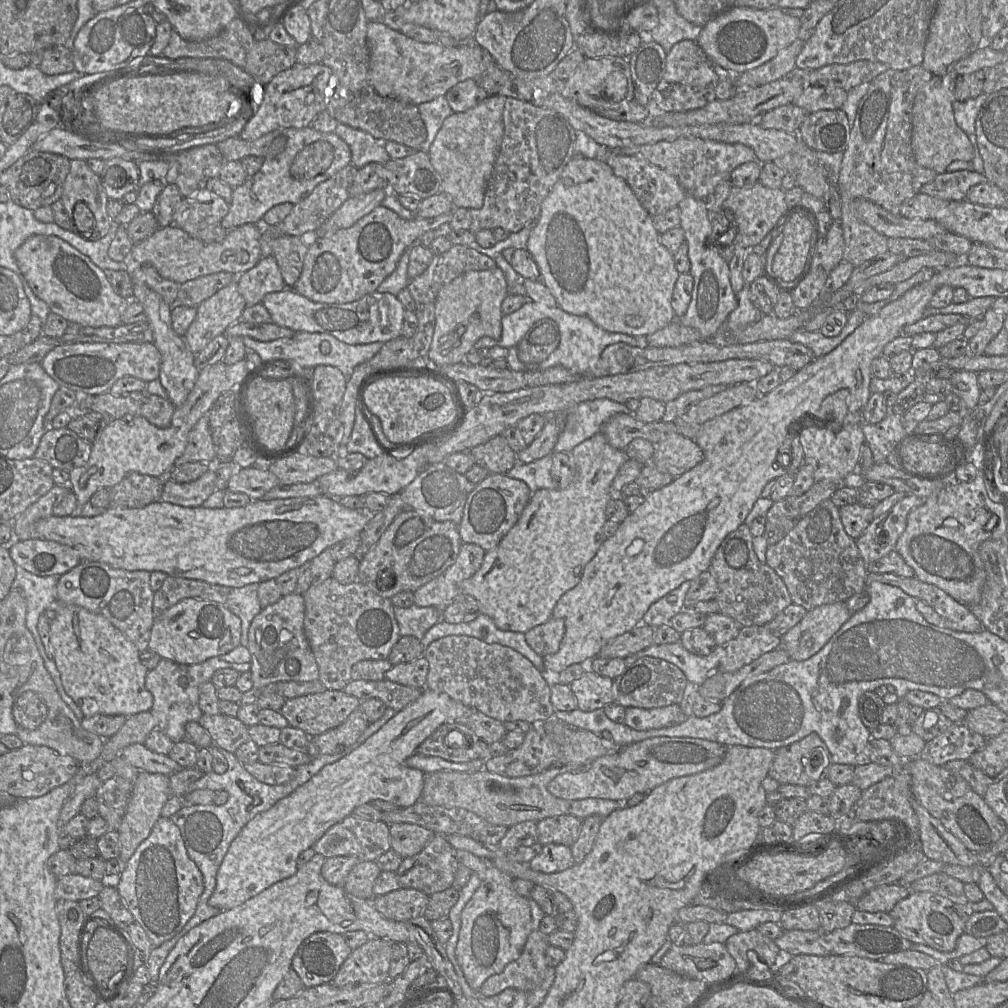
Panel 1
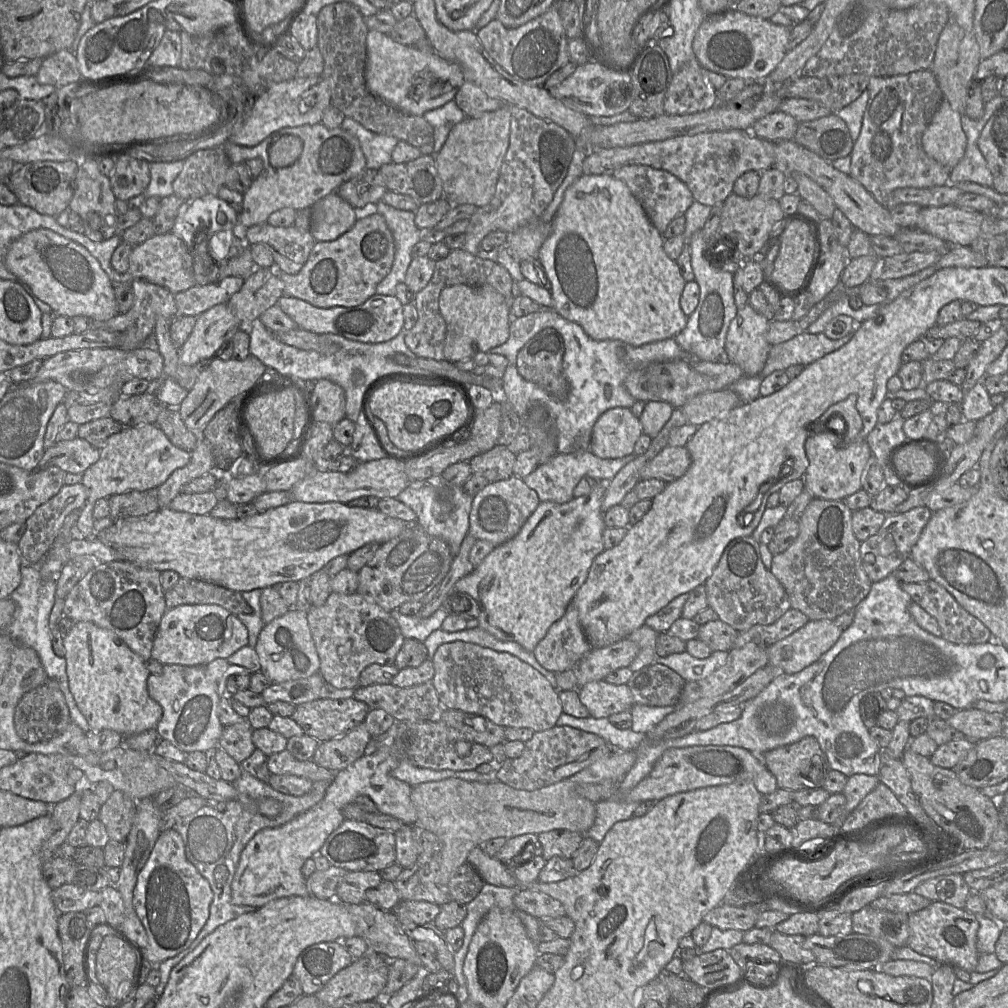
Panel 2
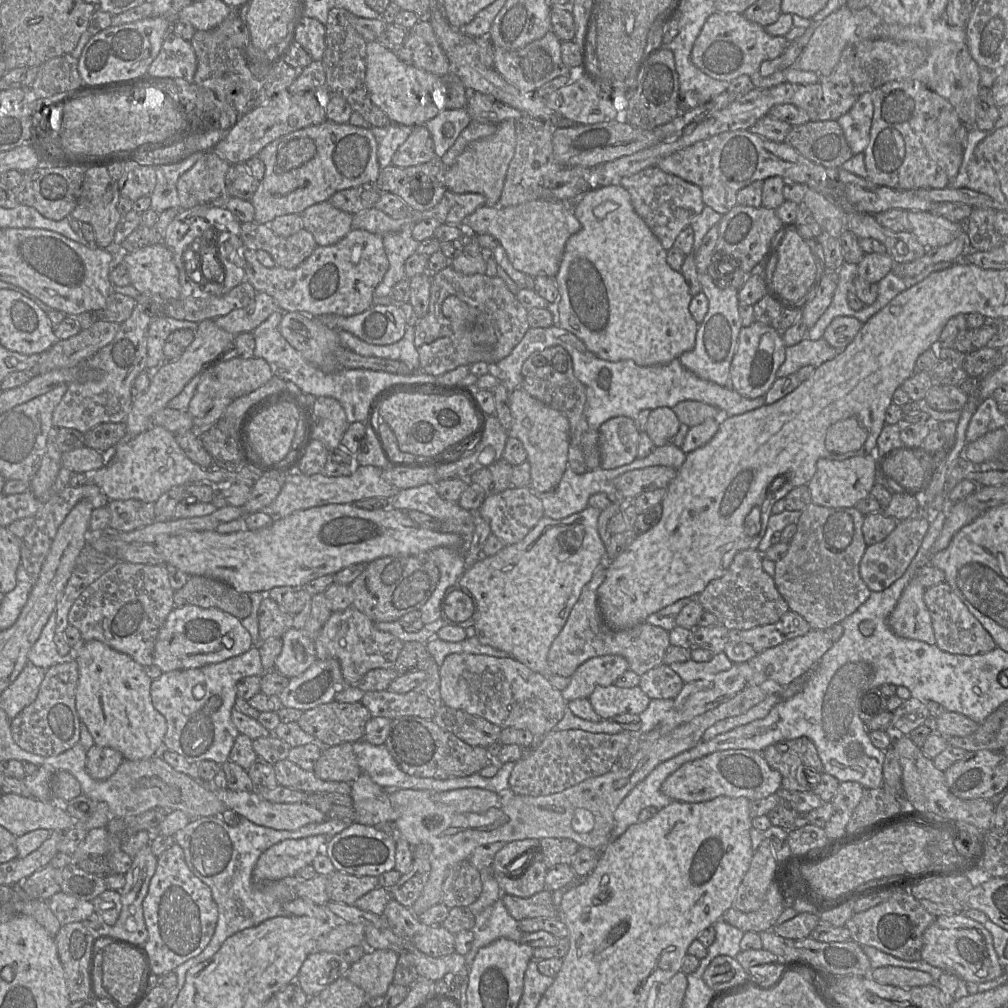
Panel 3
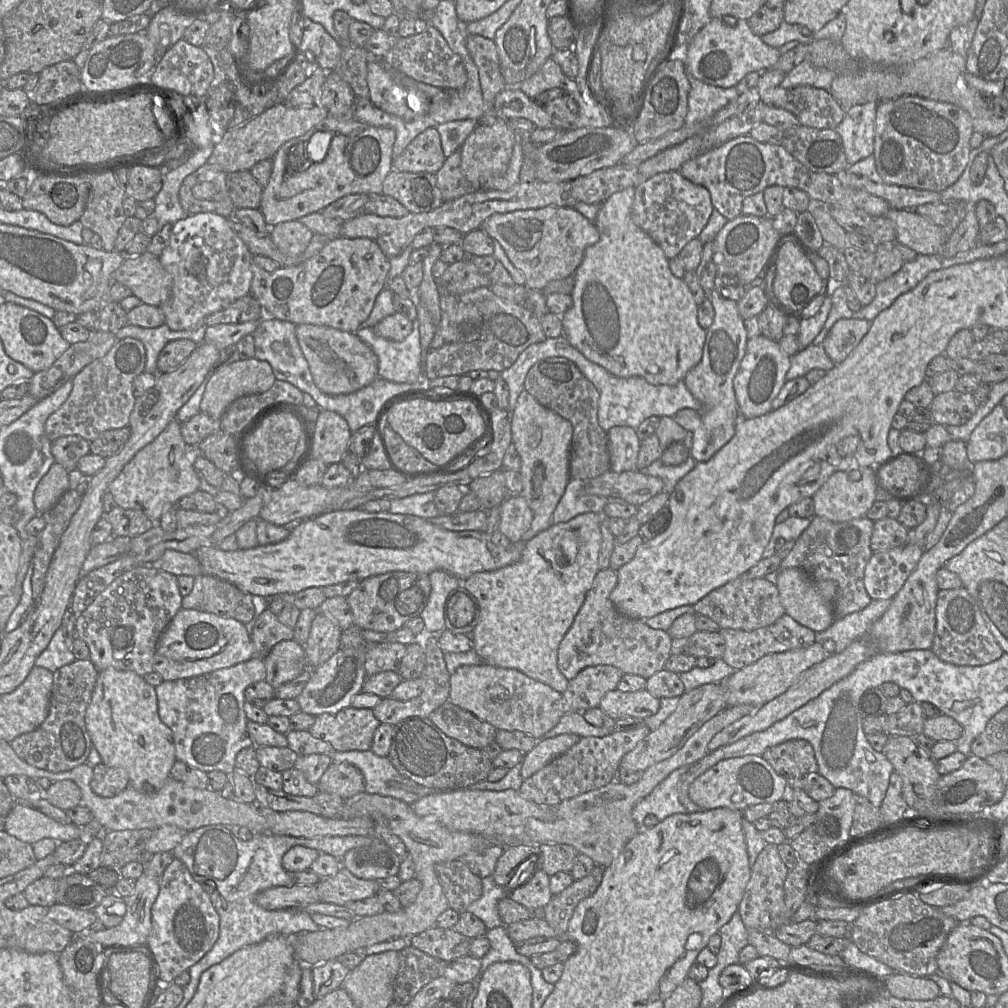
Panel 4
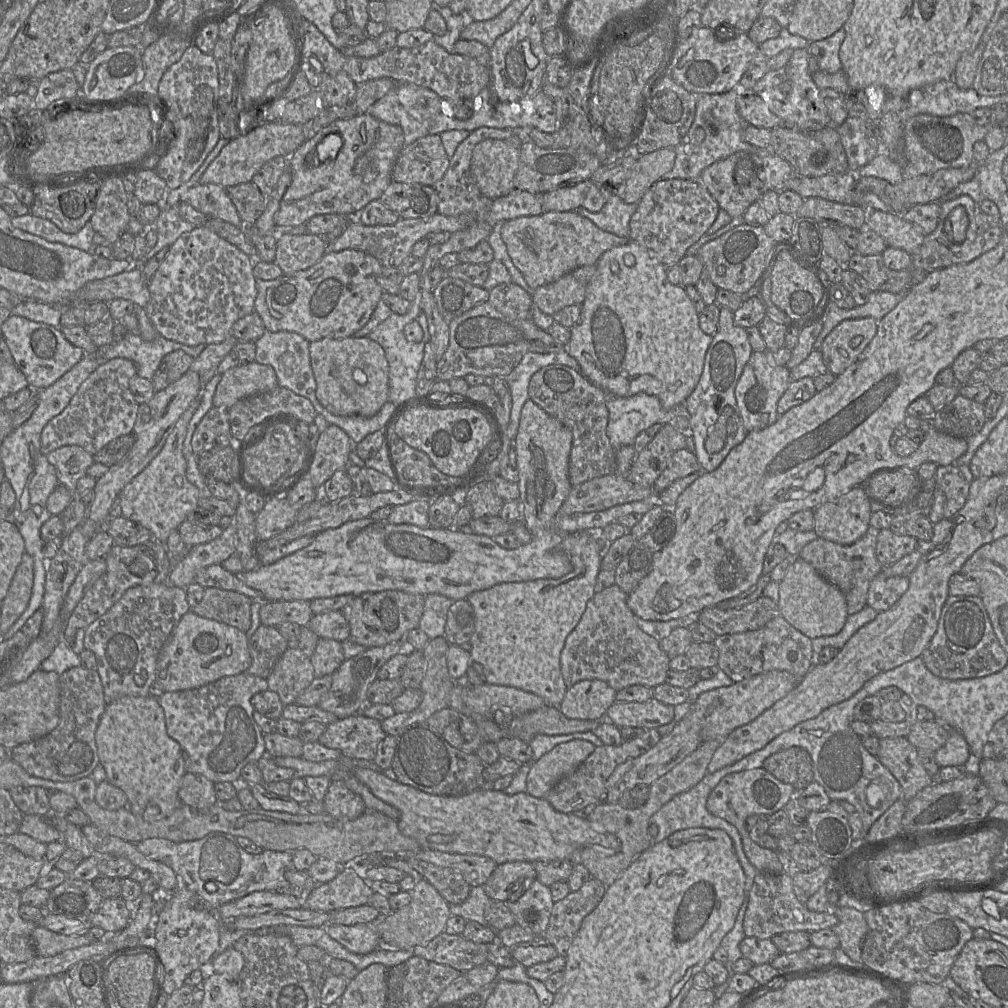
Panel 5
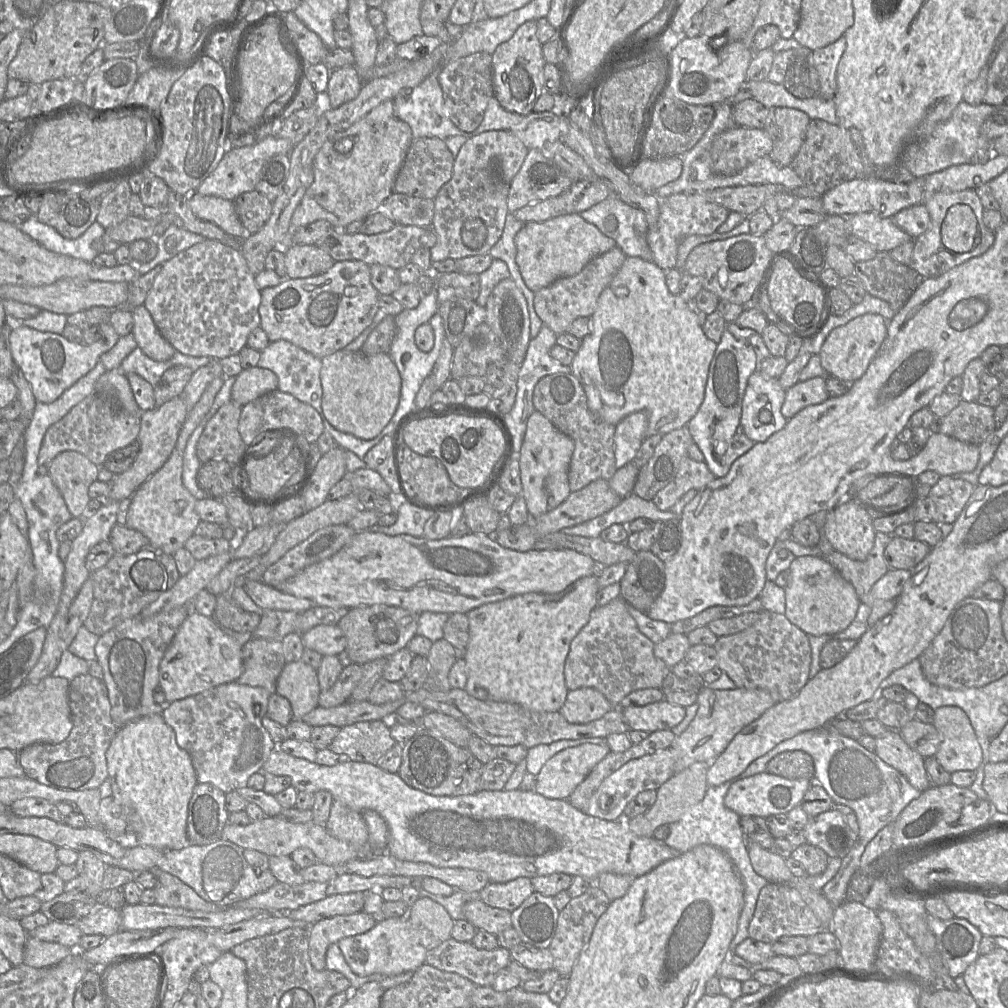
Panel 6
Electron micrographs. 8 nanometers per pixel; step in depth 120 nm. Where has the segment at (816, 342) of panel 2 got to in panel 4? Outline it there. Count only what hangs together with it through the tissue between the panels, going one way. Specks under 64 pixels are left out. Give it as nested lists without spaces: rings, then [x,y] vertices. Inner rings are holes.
[[[811,344],[804,349],[800,349],[796,354],[790,356],[790,368],[786,374],[786,379],[794,379],[805,376],[812,369],[822,369],[830,371],[836,365],[827,355],[822,344]]]

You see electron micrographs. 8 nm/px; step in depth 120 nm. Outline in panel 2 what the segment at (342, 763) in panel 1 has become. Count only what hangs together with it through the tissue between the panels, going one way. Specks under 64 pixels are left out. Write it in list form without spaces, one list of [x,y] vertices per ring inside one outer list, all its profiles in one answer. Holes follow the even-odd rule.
[[[387,742],[382,743],[372,753],[366,753],[347,768],[335,773],[323,799],[311,809],[280,827],[265,828],[253,836],[241,852],[231,884],[234,904],[260,908],[279,898],[310,896],[302,866],[307,859],[320,854],[327,838],[345,820],[342,809],[359,796],[371,798],[379,813],[390,815],[405,825],[415,824],[417,813],[410,798],[413,787],[392,776],[399,759],[391,752]]]

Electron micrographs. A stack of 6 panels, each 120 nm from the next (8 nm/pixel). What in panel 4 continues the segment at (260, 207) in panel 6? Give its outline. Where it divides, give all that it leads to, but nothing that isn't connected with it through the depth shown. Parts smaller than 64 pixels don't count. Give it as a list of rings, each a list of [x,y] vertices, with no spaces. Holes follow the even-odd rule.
[[[249,170],[227,173],[226,186],[235,208],[259,209],[263,187]]]

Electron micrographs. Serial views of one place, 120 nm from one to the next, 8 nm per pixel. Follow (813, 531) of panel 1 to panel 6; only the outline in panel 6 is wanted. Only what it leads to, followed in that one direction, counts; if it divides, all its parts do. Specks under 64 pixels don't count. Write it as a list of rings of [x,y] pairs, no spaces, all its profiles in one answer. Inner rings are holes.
[[[876,532],[874,546],[863,561],[853,560],[838,551],[833,551],[823,558],[853,585],[861,600],[890,569],[884,557],[884,551],[890,539],[891,535]]]

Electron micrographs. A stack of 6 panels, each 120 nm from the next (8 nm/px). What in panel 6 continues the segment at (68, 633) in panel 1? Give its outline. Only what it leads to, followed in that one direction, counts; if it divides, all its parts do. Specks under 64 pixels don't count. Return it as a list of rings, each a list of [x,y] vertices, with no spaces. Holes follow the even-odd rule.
[[[162,715],[141,717],[118,729],[106,752],[106,760],[112,796],[123,806],[128,833],[134,836],[131,846],[151,846],[165,851],[193,845],[187,836],[188,805],[198,781],[189,753],[177,744],[173,729]]]

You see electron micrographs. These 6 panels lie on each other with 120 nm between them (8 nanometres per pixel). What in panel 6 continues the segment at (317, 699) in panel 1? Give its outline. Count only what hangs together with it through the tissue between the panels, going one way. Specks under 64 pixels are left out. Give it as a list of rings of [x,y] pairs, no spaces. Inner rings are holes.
[[[373,720],[342,727],[330,744],[329,749],[334,753],[347,755],[353,761],[377,764],[395,743],[396,741],[390,734],[390,727],[382,720]]]

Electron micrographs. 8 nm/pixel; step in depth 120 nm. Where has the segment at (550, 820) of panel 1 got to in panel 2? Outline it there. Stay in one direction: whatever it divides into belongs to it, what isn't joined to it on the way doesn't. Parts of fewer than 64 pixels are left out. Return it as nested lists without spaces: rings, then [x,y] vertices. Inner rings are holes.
[[[555,829],[538,834],[543,858],[547,861],[554,856],[571,858],[579,848],[584,835],[575,831]]]

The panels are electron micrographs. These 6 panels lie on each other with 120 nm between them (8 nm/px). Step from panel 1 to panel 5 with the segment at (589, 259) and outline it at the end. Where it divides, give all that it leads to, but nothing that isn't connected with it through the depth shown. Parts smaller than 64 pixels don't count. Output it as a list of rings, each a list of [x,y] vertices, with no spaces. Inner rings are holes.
[[[662,148],[639,156],[625,185],[621,198],[624,202],[638,203],[645,192],[674,166],[676,153],[674,148]],[[634,241],[616,246],[606,251],[596,263],[596,271],[586,288],[586,297],[581,304],[580,322],[570,329],[571,339],[567,344],[568,353],[579,363],[582,374],[605,393],[618,397],[628,397],[637,393],[656,396],[665,409],[670,409],[685,403],[687,397],[694,391],[702,375],[707,350],[712,337],[705,334],[699,326],[699,314],[688,297],[685,287],[673,285],[667,278],[666,266],[653,257],[645,248]]]

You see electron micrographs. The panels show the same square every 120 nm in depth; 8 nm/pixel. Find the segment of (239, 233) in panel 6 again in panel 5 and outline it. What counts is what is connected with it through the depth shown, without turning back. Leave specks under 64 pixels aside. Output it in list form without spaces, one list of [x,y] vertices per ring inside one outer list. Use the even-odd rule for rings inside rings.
[[[199,183],[184,192],[180,201],[189,203],[206,216],[214,216],[235,226],[244,226],[226,188],[221,185]]]

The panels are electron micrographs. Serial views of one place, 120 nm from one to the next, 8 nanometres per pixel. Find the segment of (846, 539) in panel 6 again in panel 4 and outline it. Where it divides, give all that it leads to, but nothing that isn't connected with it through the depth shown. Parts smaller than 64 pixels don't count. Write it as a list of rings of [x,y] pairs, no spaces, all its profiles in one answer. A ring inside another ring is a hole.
[[[860,467],[861,478],[850,480],[846,471],[833,473],[813,495],[814,513],[834,522],[866,516],[876,501],[874,467]]]

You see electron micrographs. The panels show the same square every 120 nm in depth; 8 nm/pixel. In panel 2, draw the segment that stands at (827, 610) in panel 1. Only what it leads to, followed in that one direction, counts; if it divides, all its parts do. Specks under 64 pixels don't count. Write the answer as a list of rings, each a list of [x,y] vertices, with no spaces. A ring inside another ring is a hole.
[[[809,620],[803,627],[767,648],[769,665],[780,673],[798,673],[827,652],[842,632],[834,620]]]

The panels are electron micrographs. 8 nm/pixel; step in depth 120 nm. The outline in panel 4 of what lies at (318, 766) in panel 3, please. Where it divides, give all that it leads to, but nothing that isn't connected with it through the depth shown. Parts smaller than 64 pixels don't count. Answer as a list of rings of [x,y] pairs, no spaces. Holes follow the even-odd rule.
[[[332,762],[318,786],[321,791],[336,794],[346,800],[365,791],[365,778],[357,767],[347,762]]]

